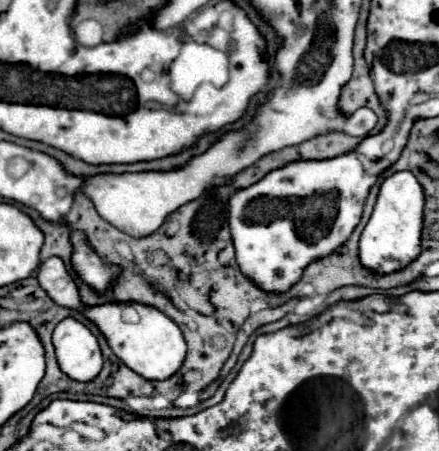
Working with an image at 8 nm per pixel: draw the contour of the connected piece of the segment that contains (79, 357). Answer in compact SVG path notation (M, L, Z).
M66 318L52 336L60 370L78 382L90 382L102 370L102 352L96 336L78 320Z

